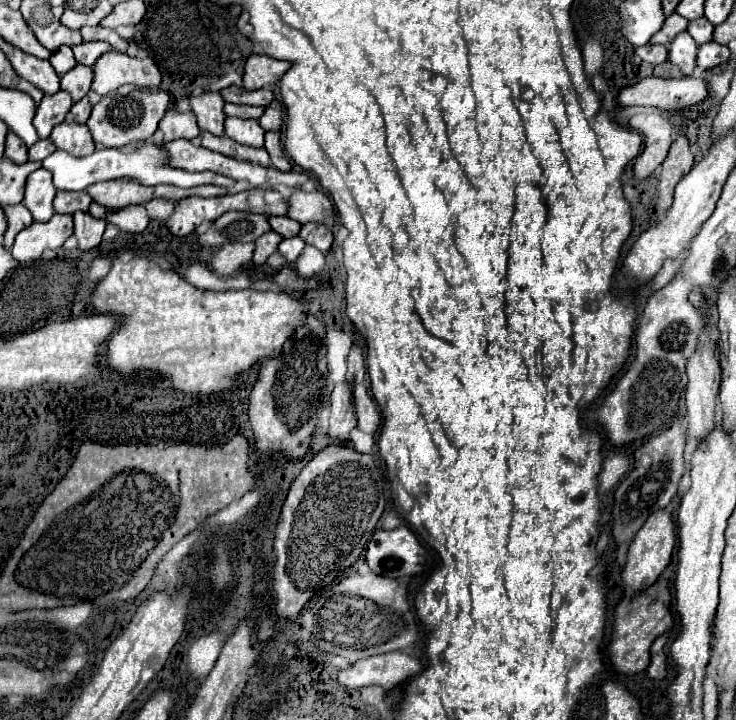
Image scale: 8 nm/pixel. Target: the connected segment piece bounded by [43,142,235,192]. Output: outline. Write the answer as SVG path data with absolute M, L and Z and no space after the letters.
M145 142L139 148L111 148L111 150L95 150L89 156L77 158L77 156L69 156L69 152L61 152L55 150L49 158L43 160L43 166L47 170L51 170L53 174L53 184L57 190L67 190L67 192L77 192L77 190L85 190L87 186L95 184L95 182L107 182L107 180L119 180L119 178L129 178L135 180L143 186L157 186L157 184L173 184L179 188L191 188L191 186L199 186L199 184L217 184L217 186L233 186L235 182L229 176L223 174L215 174L215 172L185 172L185 170L175 170L169 168L165 164L165 152L153 144L153 142Z

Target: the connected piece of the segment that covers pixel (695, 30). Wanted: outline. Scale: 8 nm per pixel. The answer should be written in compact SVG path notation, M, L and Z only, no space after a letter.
M703 16L697 18L697 20L691 20L689 26L687 26L687 32L693 36L693 40L697 44L705 44L705 42L713 40L713 26Z

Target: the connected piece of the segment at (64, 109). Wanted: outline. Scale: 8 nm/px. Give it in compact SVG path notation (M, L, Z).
M65 90L43 96L41 104L37 106L35 118L33 118L33 126L37 128L39 138L49 138L51 130L65 120L71 104L73 104L73 100L71 100L69 92L65 92Z

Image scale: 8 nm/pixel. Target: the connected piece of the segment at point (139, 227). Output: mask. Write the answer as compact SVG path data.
M91 204L89 214L93 218L101 218L105 222L115 224L123 232L133 232L133 234L143 232L149 224L149 216L147 216L145 206L127 206L121 210L107 210L99 204Z

